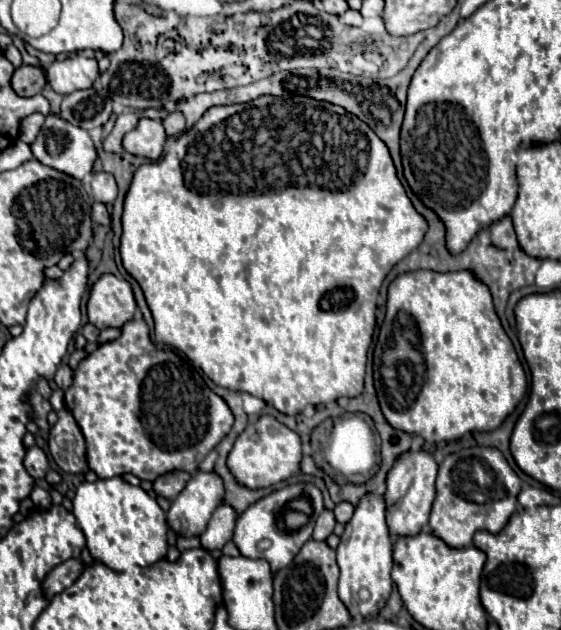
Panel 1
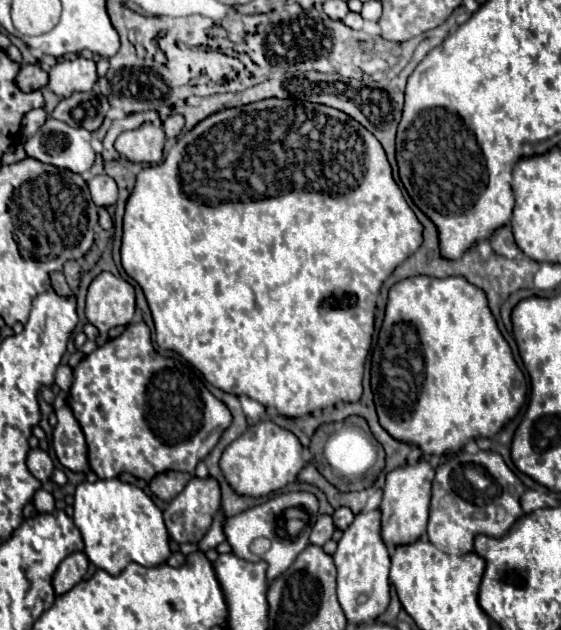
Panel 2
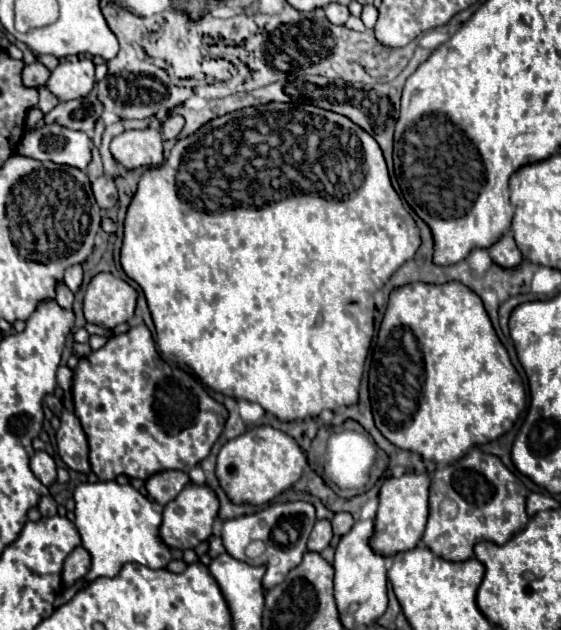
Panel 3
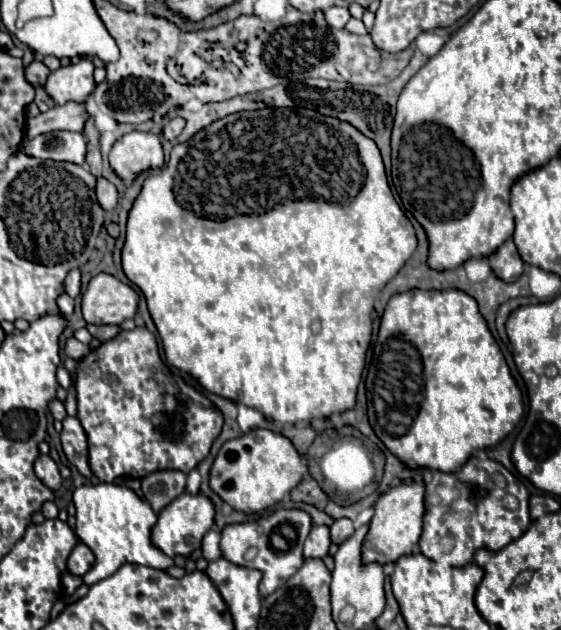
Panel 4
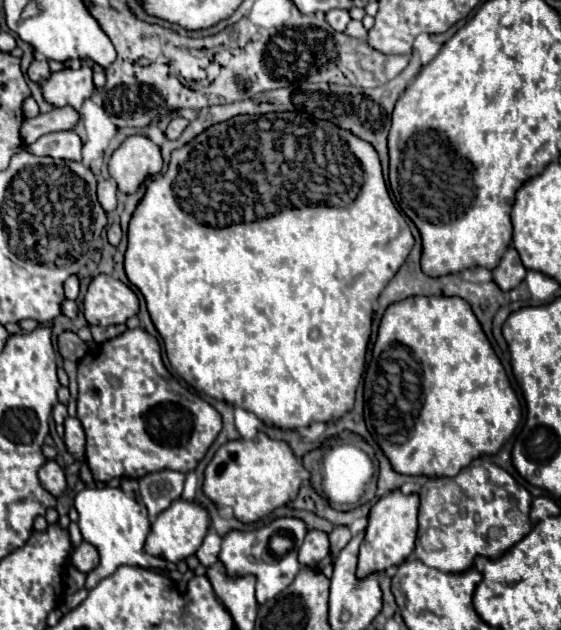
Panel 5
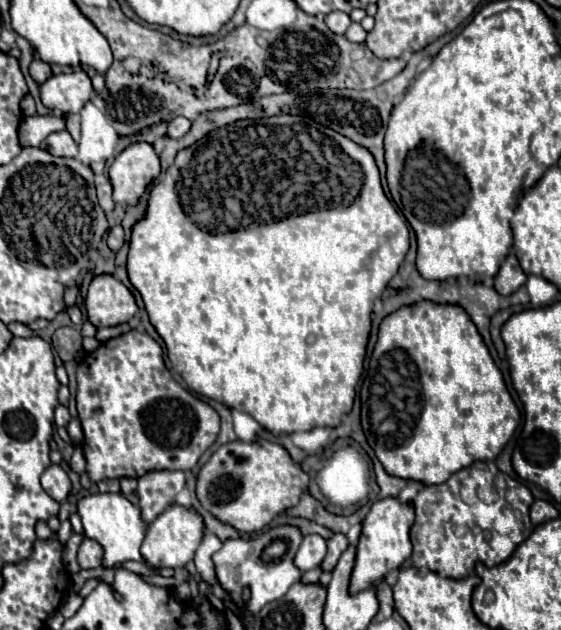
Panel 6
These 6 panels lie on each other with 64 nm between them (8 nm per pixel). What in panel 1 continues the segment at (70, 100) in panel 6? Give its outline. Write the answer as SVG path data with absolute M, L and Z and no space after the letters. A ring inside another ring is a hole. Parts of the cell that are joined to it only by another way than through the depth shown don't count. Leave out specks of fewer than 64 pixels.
M70 54L62 60L56 60L46 70L46 78L52 90L64 96L76 90L90 88L98 74L100 72L96 58L88 58L82 54Z

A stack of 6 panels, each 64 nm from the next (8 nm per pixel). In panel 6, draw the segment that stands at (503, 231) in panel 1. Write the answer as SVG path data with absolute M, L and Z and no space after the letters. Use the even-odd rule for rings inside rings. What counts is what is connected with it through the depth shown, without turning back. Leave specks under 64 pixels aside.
M510 252L506 256L506 260L502 262L498 274L494 276L494 288L500 292L500 294L512 294L514 290L518 290L522 284L526 282L526 274L524 270L520 268L518 260L516 260L516 254Z

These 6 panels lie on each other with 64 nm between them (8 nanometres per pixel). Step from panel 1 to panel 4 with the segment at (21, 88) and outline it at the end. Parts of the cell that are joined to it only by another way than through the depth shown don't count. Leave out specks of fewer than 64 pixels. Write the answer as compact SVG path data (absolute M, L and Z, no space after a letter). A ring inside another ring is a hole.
M34 60L34 62L26 68L26 80L28 80L32 86L42 86L42 84L46 84L48 74L50 74L50 70L48 70L40 60Z

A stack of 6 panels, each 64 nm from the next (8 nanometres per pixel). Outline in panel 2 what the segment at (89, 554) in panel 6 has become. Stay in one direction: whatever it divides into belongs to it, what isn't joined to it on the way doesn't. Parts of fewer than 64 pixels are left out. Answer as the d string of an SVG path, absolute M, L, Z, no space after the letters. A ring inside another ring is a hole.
M82 552L70 554L66 560L62 560L62 564L58 566L54 578L52 578L52 586L56 590L56 594L64 594L68 592L74 584L78 584L80 580L84 580L88 572L88 558Z

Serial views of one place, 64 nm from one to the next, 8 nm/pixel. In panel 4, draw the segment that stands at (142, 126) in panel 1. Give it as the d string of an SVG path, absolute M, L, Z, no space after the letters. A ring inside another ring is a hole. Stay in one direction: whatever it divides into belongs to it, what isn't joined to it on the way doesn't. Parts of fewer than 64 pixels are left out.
M128 132L118 138L110 150L110 166L114 172L130 184L136 174L160 168L164 164L160 136L152 132Z

